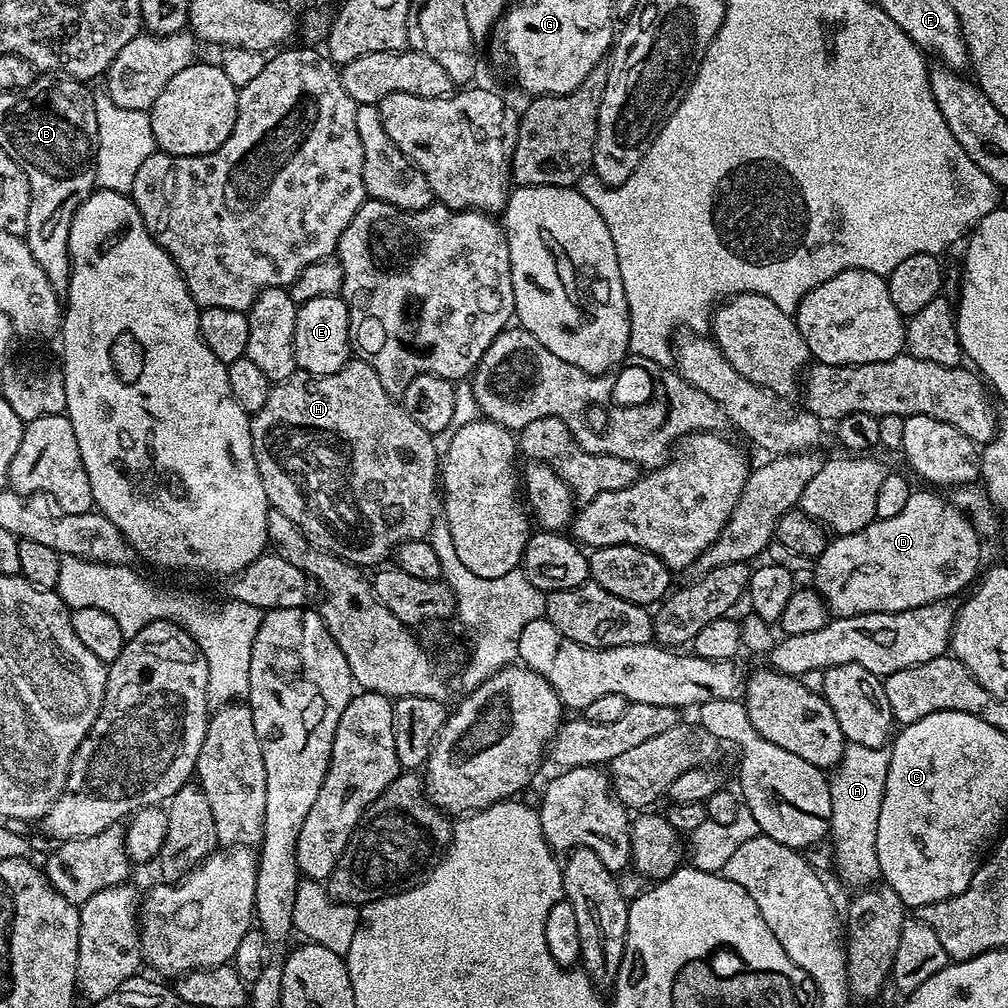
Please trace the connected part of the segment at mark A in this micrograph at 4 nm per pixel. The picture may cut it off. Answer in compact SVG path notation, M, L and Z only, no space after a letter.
M848 744L840 755L840 763L830 772L832 822L830 841L836 847L836 872L852 887L859 890L877 883L880 876L876 839L878 810L886 790L889 749Z

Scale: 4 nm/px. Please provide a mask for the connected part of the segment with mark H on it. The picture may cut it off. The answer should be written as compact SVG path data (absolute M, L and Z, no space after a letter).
M352 358L342 366L342 370L334 374L311 376L308 372L297 371L296 375L289 380L273 383L270 394L266 398L266 406L262 406L262 410L258 410L251 417L251 422L254 462L258 466L258 474L262 478L268 503L282 514L286 514L286 518L290 518L290 522L294 522L294 526L300 528L300 533L313 546L322 548L326 552L333 552L334 555L357 566L365 566L364 564L380 566L387 561L384 559L387 556L389 559L401 544L427 537L434 513L438 508L438 467L441 465L442 456L434 450L431 441L433 433L422 430L422 426L418 426L418 422L410 418L403 403L397 402L388 393L386 386L382 386L382 378L374 374L374 366L359 358Z

